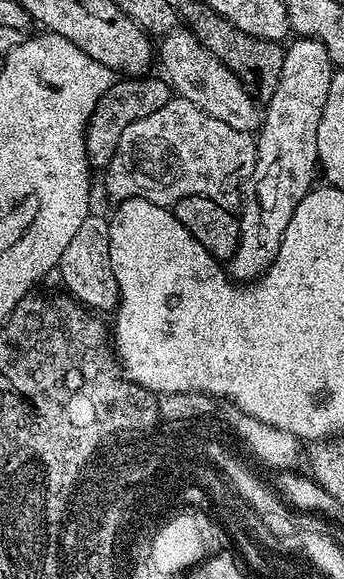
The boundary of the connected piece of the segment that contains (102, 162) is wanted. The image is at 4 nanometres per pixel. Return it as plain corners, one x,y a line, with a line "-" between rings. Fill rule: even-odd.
130,75
125,79
115,80
110,90
98,100
86,128
86,158
95,170
105,170
110,156
116,151
116,143
120,143
120,135
124,135
124,127
128,127
136,119
144,119
144,115
152,115
152,111
160,111
160,107
170,101
170,82
161,76
150,76

